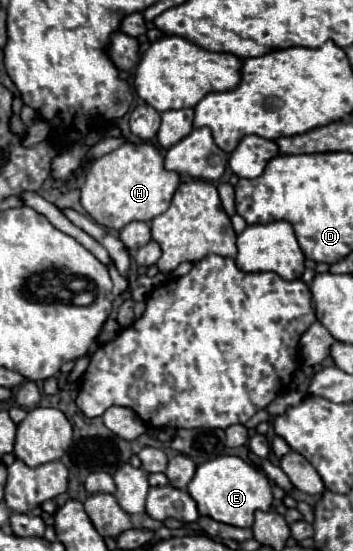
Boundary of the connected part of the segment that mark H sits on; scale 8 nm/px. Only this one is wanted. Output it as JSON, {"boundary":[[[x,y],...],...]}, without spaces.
{"boundary":[[[124,143],[116,151],[98,157],[82,183],[82,205],[88,215],[108,229],[120,231],[130,221],[150,221],[164,213],[180,185],[176,171],[166,171],[162,151],[152,143]]]}

